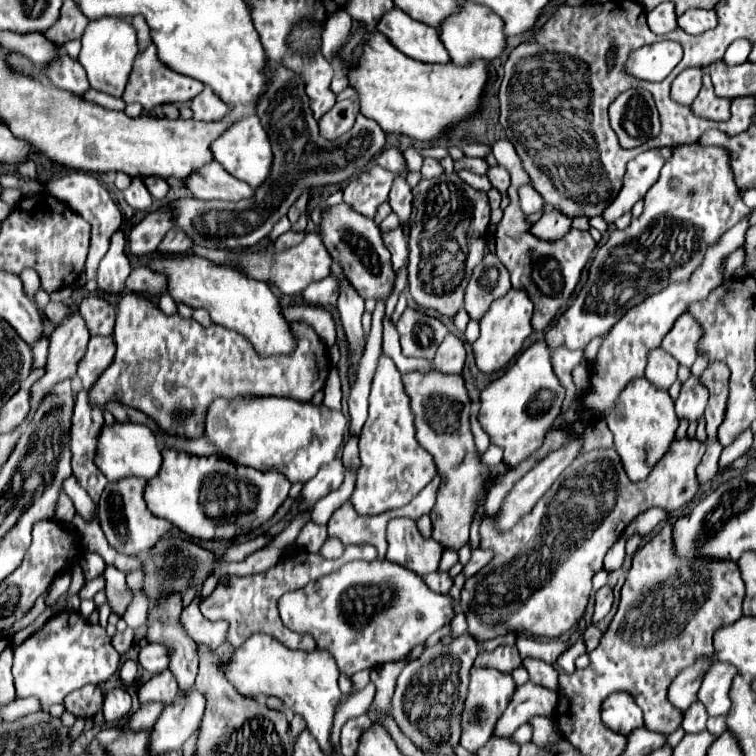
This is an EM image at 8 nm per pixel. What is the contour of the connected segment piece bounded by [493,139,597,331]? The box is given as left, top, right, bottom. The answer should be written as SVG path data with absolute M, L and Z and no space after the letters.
M499 139L493 143L493 155L495 155L497 163L511 173L511 189L507 191L511 197L511 203L505 209L505 215L495 231L497 257L507 267L513 289L523 289L535 305L535 311L531 317L533 331L543 331L557 317L559 309L563 309L567 305L567 301L571 299L571 295L581 279L581 271L587 265L597 243L591 239L591 235L587 231L577 231L577 229L571 229L563 239L553 241L553 243L535 239L529 233L529 223L525 223L525 215L519 207L519 197L517 197L517 187L523 183L529 183L529 177L521 165L521 159L517 157L513 145L507 139Z

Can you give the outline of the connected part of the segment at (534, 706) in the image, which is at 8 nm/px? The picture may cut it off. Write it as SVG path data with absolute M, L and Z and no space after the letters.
M529 681L521 687L517 687L515 697L511 699L511 703L505 709L505 713L501 715L501 719L497 721L495 735L501 735L501 737L513 735L519 725L527 723L531 717L537 717L537 715L553 717L553 713L557 709L557 701L559 701L557 693L543 691L543 687L537 683Z

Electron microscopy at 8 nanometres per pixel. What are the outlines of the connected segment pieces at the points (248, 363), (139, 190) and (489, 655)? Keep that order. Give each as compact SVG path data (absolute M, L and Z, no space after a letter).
M125 293L117 305L117 323L113 339L117 353L113 363L99 377L97 385L89 391L93 403L105 407L107 399L117 399L129 407L143 411L151 417L165 435L181 439L197 439L205 435L205 415L213 399L233 397L291 397L297 401L311 401L311 397L323 389L329 375L329 353L311 325L303 321L291 323L297 337L297 347L289 355L263 357L253 349L253 343L243 335L223 329L221 325L203 327L195 319L183 319L179 315L165 315L149 297L139 293Z
M133 177L131 185L123 191L123 197L125 197L125 201L127 201L133 209L137 209L137 211L145 211L145 209L149 209L151 203L153 203L153 199L151 199L151 195L147 193L141 177Z
M497 647L495 651L485 651L475 659L475 667L493 667L501 673L511 673L519 663L521 657L517 647Z

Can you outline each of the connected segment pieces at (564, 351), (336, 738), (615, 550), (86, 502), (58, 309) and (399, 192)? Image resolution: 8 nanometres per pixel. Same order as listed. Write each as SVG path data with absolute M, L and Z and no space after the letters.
M565 345L553 349L553 369L561 381L561 385L567 389L567 397L565 397L565 407L569 405L571 399L575 399L575 385L571 381L571 371L581 363L583 359L583 351L571 351Z
M367 685L365 689L361 689L355 697L345 699L343 701L343 709L337 709L335 719L333 722L333 729L331 730L331 741L335 745L333 753L338 752L340 749L340 733L343 725L351 718L359 717L367 711L367 707L371 705L375 695L375 685Z
M619 537L617 541L615 541L615 545L607 551L607 555L605 555L605 569L607 571L613 571L613 569L619 569L621 567L621 563L623 563L623 559L625 559L625 539L623 537Z
M69 477L67 483L63 483L63 491L71 497L71 501L75 503L77 513L85 519L85 521L93 521L95 519L95 511L97 505L91 501L91 497L85 493L85 489L81 489L75 481L75 477Z
M49 301L43 313L45 313L45 317L47 317L53 325L59 325L59 321L61 321L63 317L67 317L67 313L71 313L71 307L65 305L65 303L53 303L53 301Z
M399 177L399 181L395 181L391 193L389 193L389 205L393 209L393 213L397 213L401 229L409 225L409 215L411 215L411 187L405 183L403 177Z

